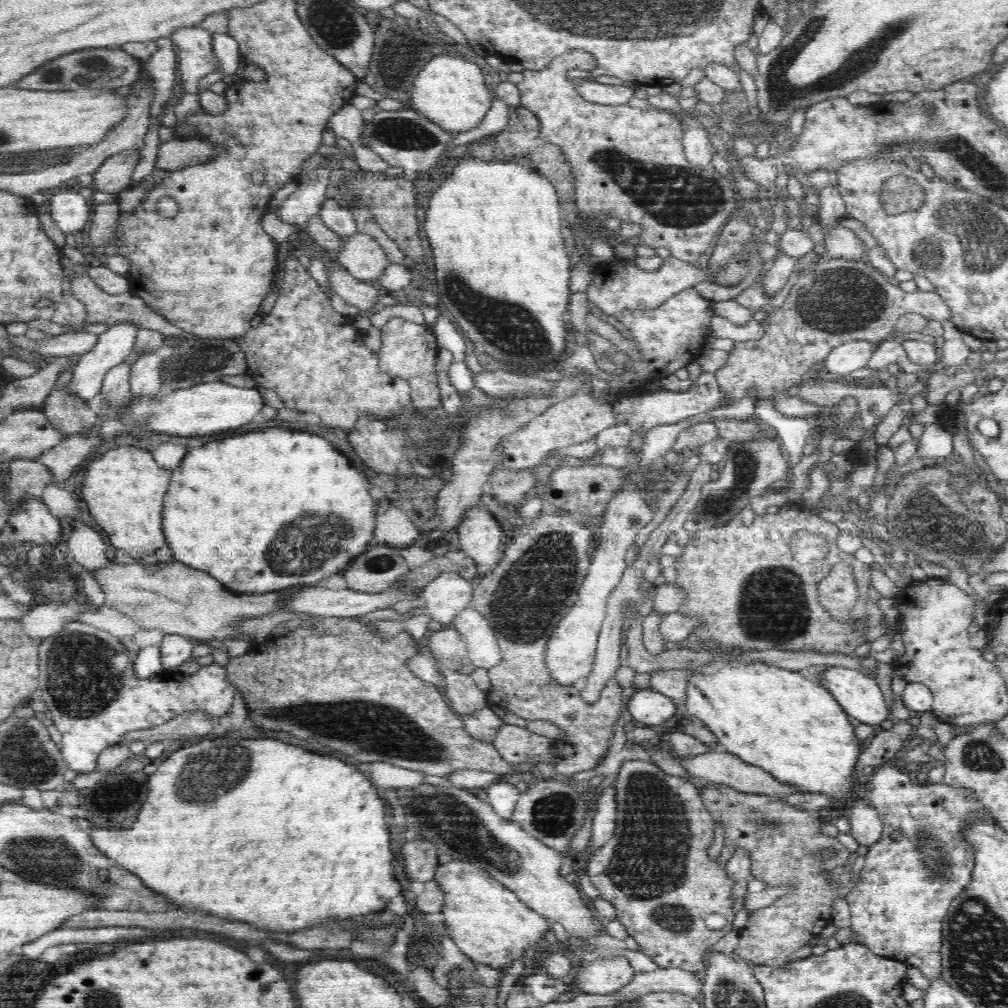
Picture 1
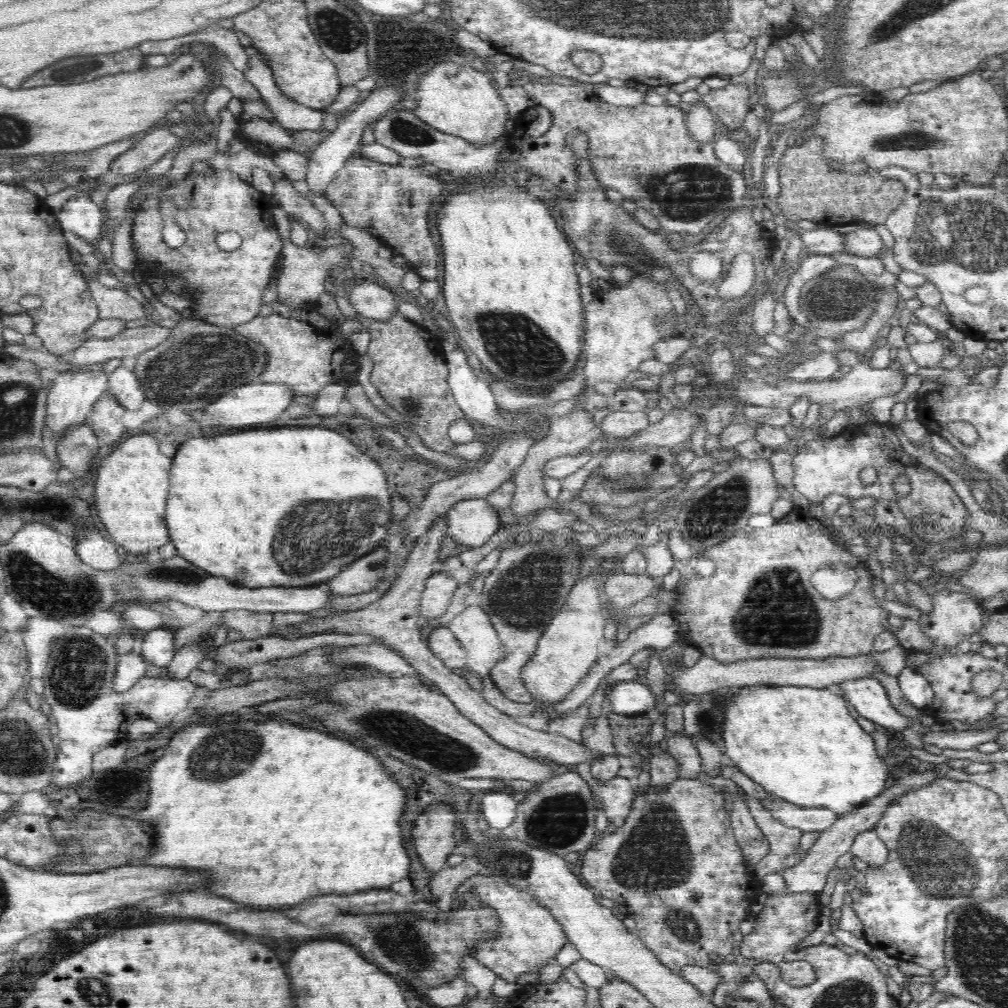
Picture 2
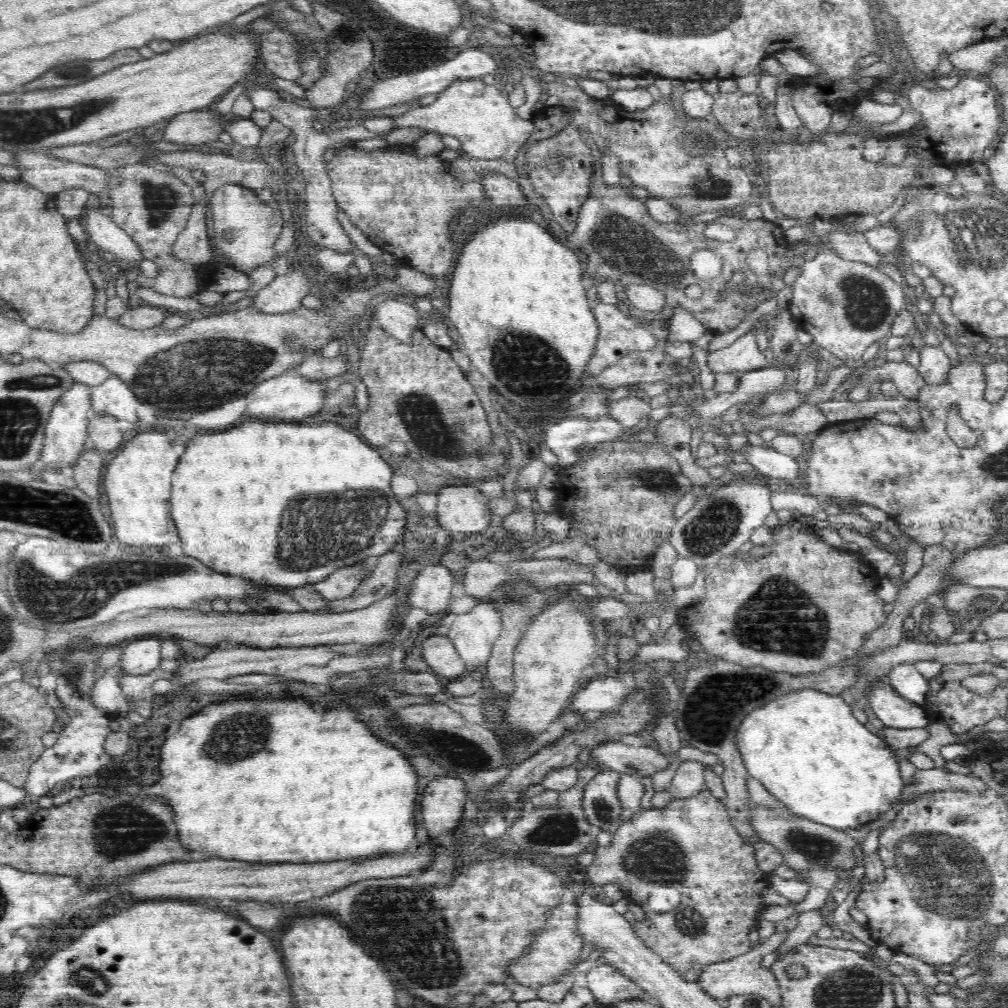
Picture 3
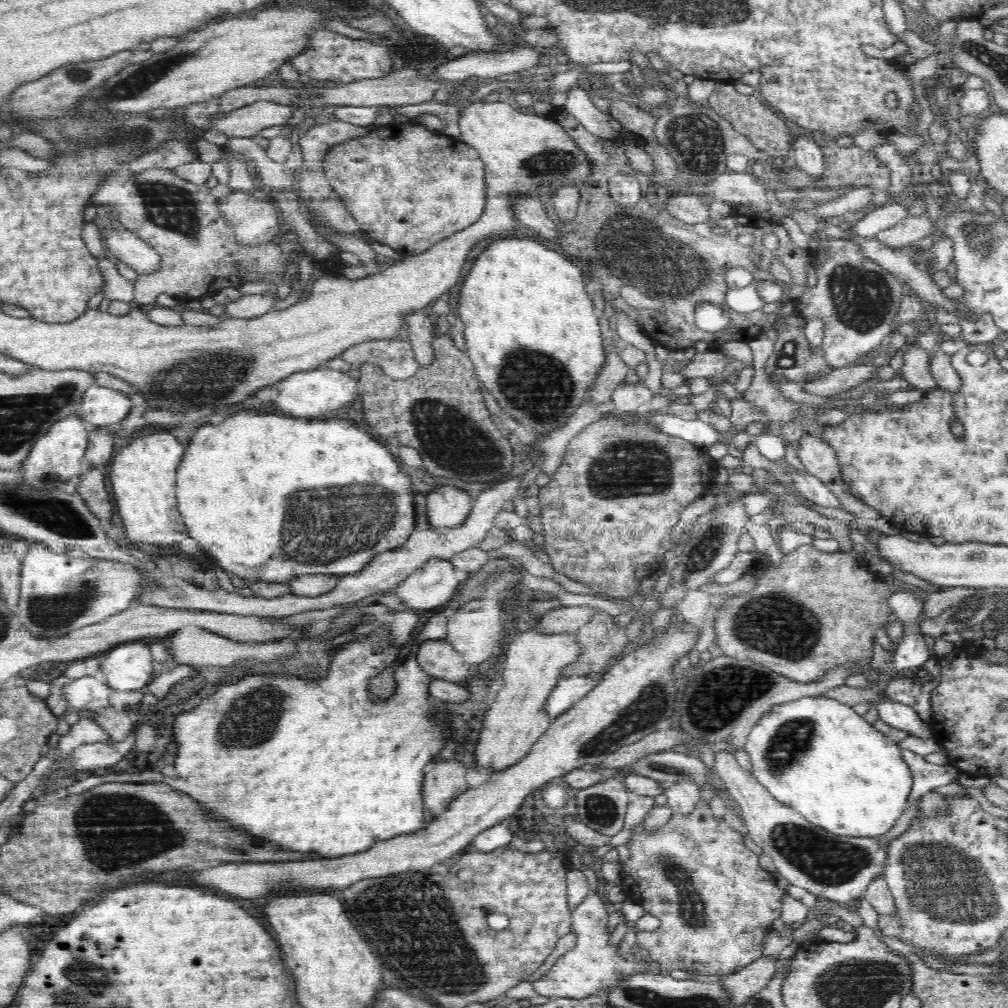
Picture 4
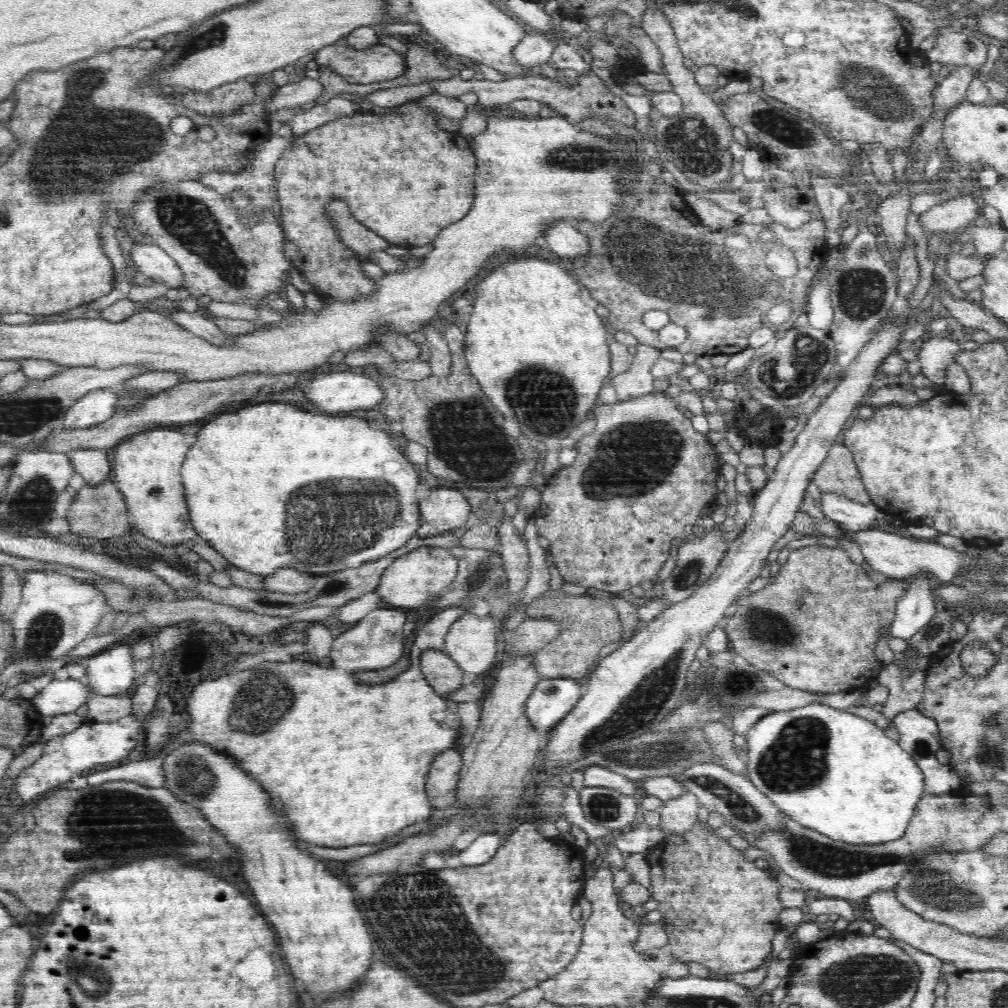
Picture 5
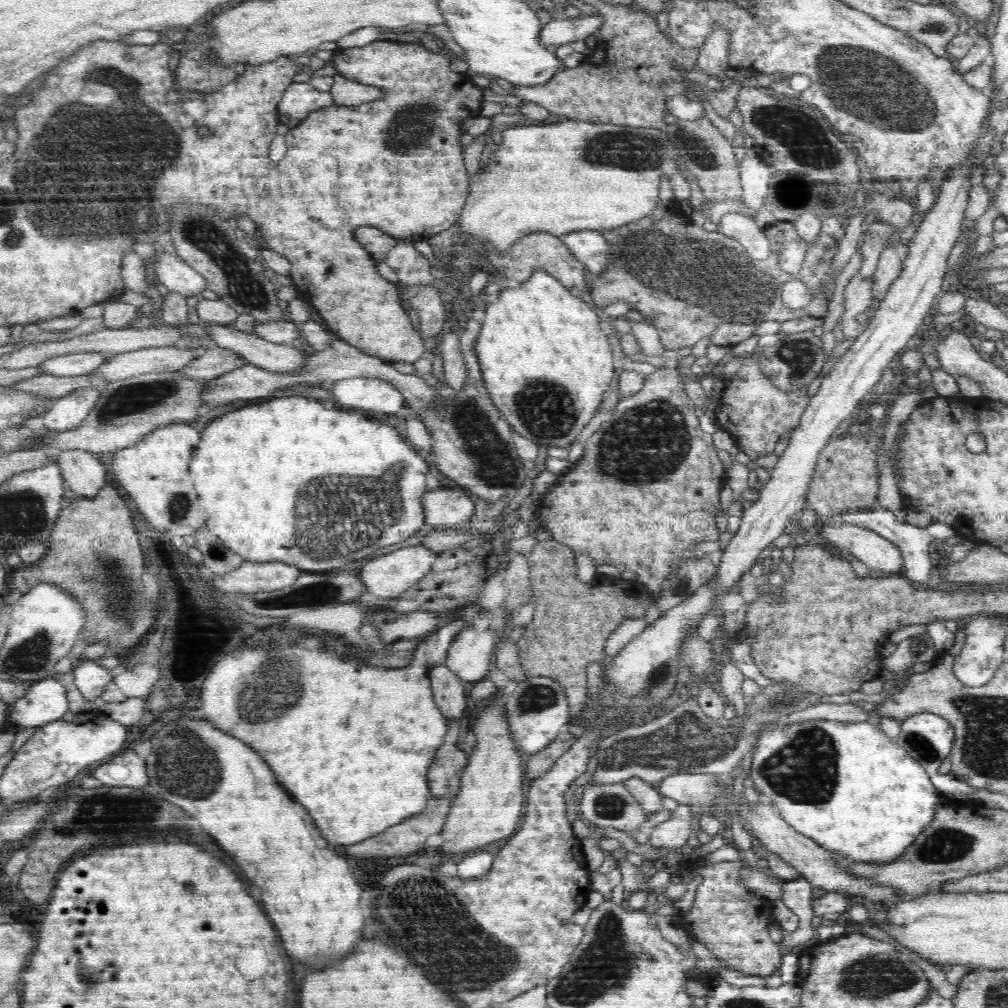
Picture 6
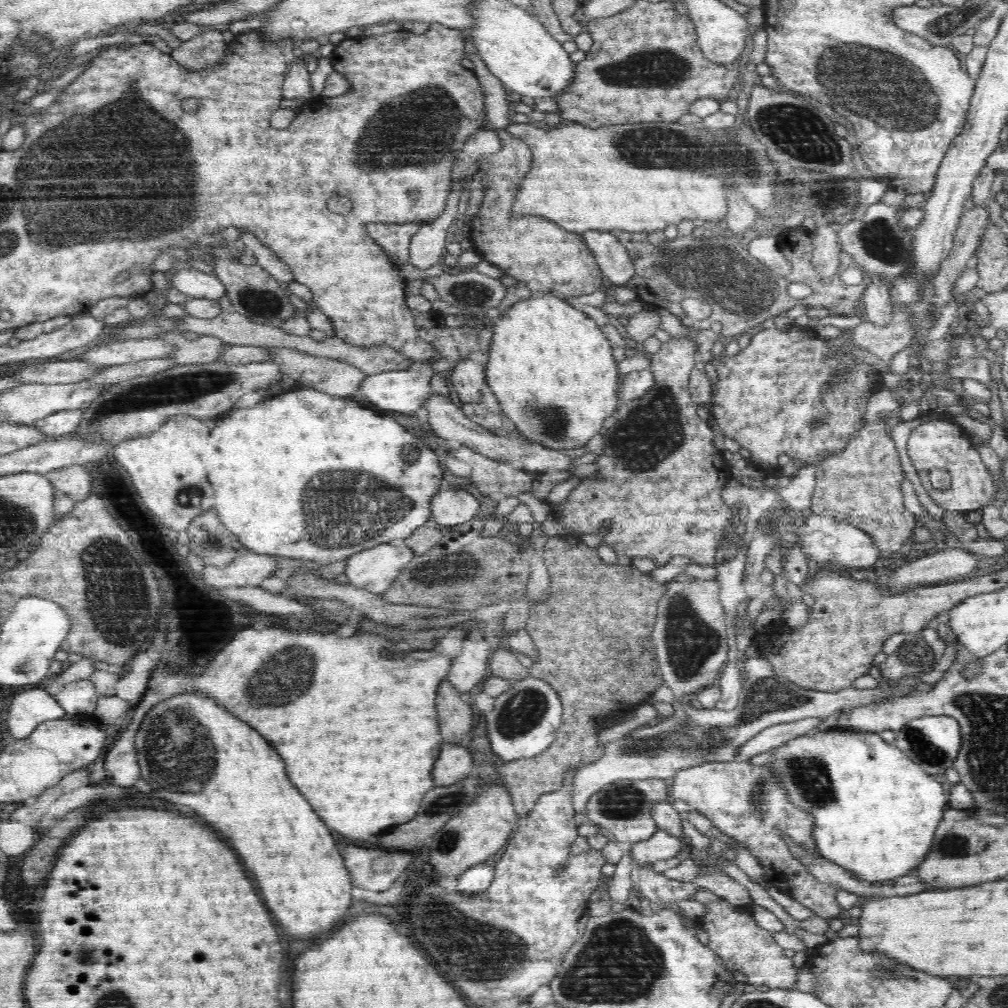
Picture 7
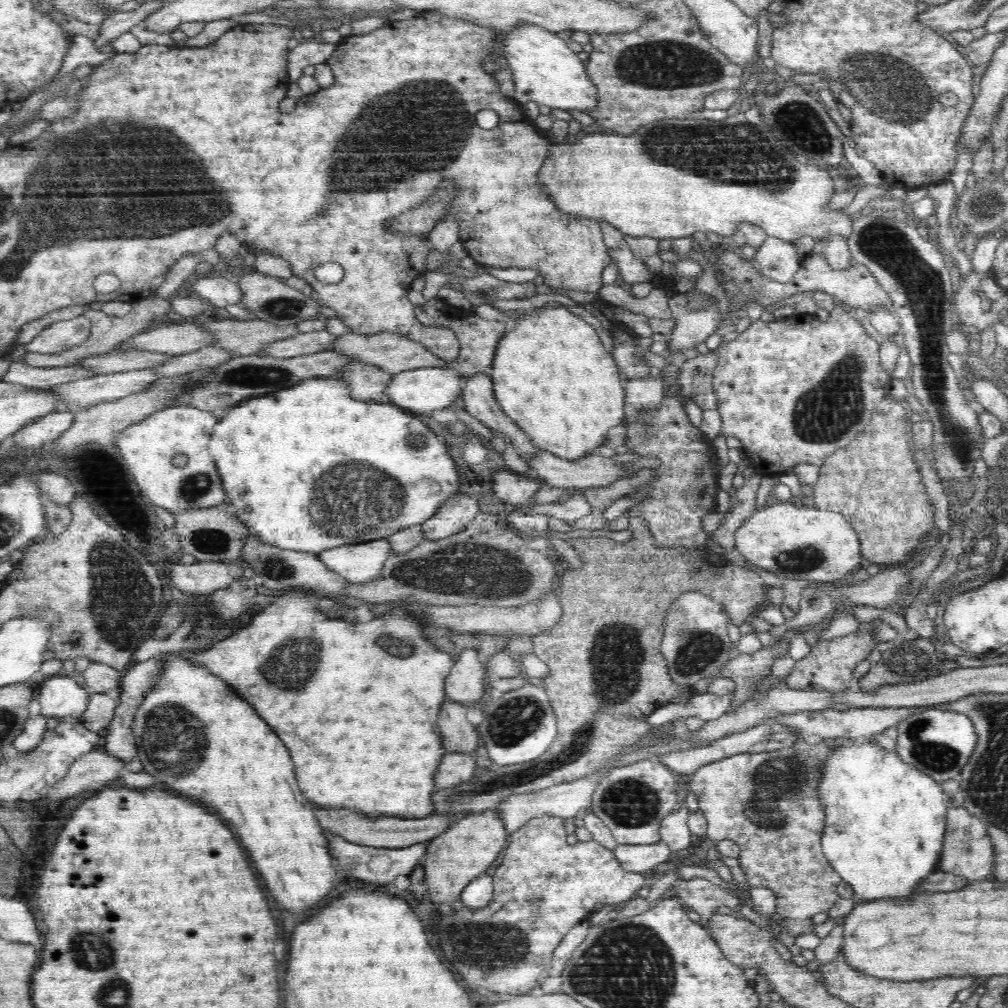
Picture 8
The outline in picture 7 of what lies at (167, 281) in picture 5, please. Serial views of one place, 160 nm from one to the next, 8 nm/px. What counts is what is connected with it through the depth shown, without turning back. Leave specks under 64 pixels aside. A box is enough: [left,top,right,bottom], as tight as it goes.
[169,269,226,300]

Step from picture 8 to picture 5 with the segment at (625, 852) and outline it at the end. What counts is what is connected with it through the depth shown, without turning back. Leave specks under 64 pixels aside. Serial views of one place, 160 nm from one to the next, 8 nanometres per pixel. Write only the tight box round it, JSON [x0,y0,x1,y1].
[659,793,701,835]

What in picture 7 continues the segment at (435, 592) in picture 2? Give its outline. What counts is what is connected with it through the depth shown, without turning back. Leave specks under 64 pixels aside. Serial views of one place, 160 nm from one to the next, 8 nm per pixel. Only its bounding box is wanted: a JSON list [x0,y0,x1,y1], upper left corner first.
[344,542,414,594]

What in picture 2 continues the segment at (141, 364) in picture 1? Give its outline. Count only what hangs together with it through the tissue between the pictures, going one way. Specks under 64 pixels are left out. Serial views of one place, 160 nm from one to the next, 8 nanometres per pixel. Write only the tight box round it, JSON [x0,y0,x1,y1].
[108,367,146,410]

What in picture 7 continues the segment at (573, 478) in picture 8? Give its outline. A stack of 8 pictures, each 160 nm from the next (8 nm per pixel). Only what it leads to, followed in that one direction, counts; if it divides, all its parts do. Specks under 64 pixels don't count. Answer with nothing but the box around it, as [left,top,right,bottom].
[424,394,575,472]

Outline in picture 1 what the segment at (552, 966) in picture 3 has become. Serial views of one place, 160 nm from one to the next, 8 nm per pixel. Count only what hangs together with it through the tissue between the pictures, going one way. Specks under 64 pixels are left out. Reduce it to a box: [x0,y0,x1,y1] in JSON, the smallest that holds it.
[433,860,552,968]

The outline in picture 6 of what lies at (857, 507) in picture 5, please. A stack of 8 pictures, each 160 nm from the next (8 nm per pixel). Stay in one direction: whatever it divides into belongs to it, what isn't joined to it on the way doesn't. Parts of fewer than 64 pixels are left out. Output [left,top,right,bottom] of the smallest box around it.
[832,510,956,582]

